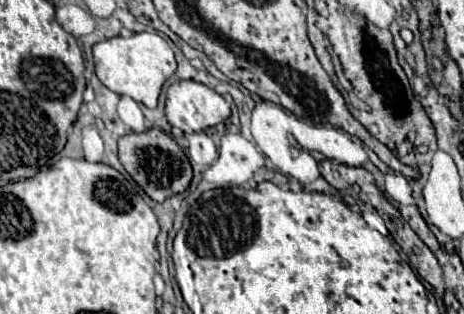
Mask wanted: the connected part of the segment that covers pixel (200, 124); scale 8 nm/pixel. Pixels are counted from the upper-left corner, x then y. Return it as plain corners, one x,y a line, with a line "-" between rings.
175,81
167,89
165,115
183,133
203,131
231,115
229,103
211,87
197,81

